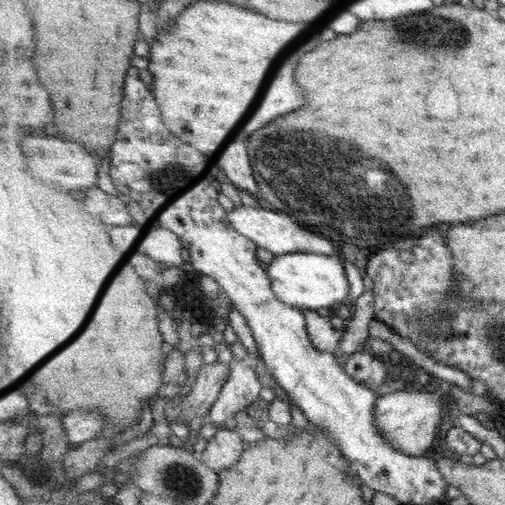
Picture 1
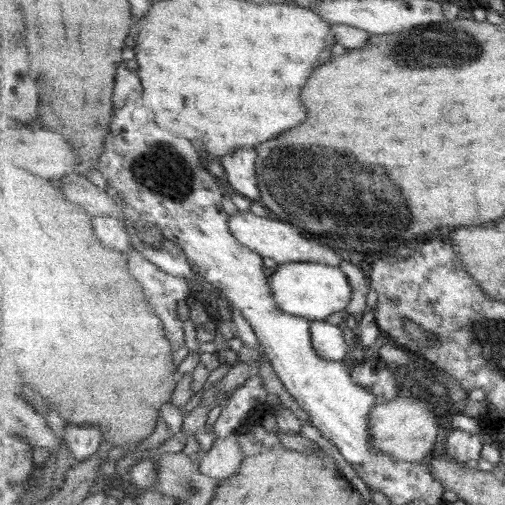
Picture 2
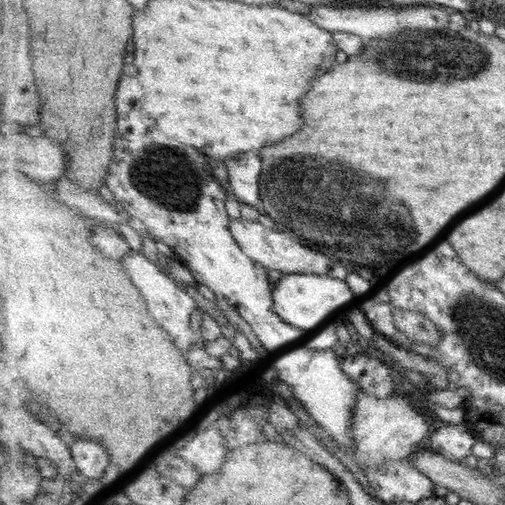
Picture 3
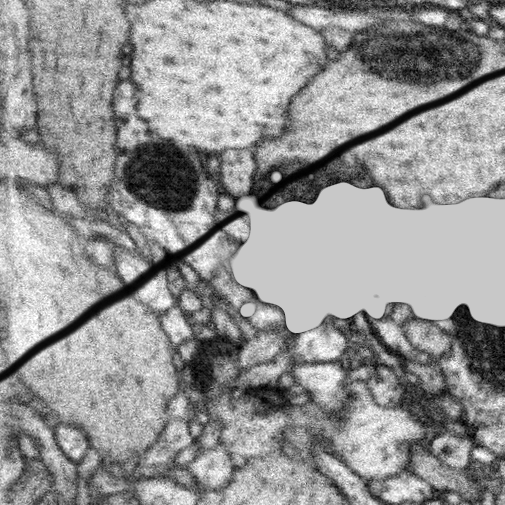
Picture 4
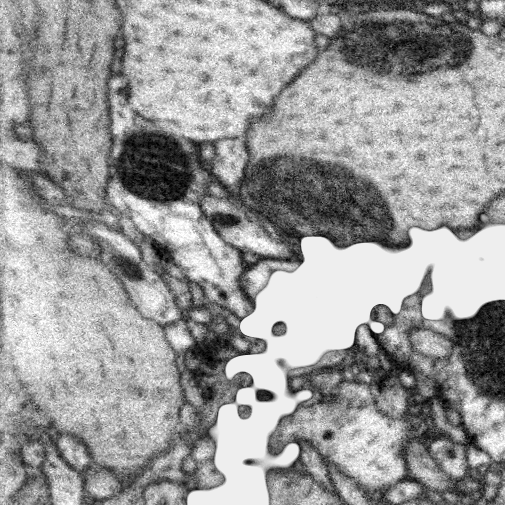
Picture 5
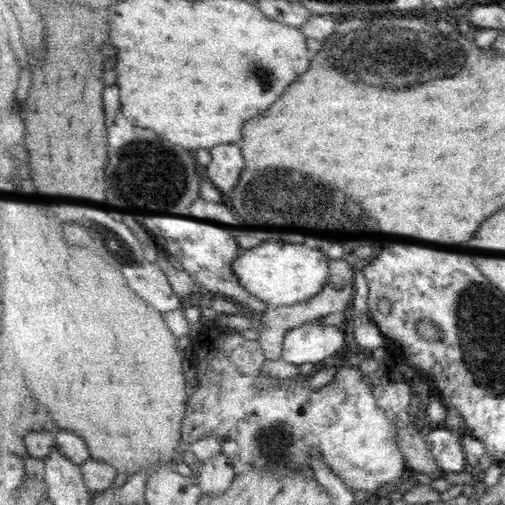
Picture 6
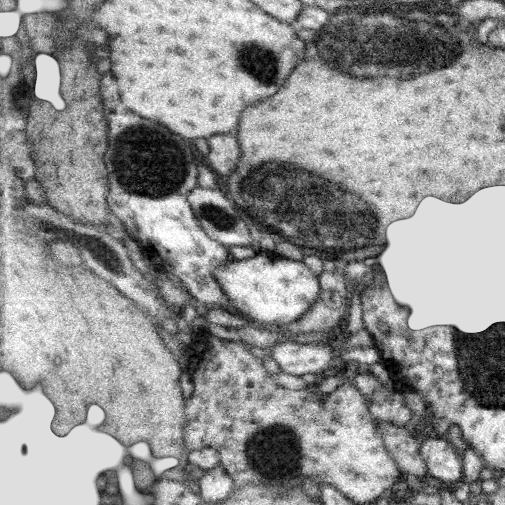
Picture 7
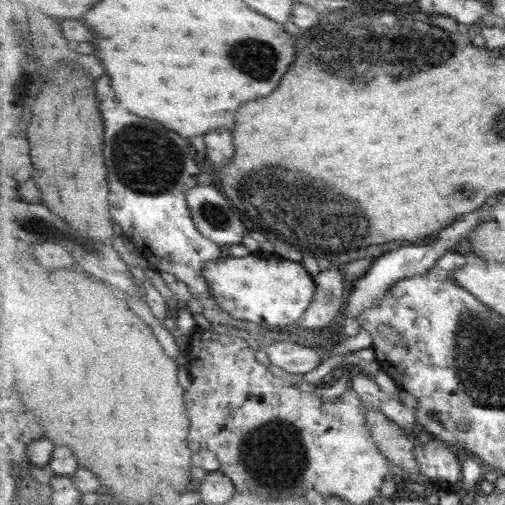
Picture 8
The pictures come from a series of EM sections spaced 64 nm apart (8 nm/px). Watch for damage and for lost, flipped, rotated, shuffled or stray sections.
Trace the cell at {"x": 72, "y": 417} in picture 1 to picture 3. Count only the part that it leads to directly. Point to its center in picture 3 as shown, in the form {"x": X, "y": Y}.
{"x": 92, "y": 458}

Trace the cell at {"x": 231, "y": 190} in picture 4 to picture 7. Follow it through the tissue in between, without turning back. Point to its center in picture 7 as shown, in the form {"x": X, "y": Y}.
{"x": 225, "y": 151}

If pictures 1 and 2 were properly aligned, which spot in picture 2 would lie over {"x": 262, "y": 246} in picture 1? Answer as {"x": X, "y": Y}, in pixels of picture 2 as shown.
{"x": 272, "y": 256}

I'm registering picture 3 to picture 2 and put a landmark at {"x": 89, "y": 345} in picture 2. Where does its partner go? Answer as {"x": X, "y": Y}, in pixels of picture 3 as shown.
{"x": 96, "y": 354}

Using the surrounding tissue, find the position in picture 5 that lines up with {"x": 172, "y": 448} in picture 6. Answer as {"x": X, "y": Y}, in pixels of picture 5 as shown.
{"x": 171, "y": 456}

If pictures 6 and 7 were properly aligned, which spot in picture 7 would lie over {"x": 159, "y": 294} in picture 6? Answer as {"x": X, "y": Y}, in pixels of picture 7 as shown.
{"x": 157, "y": 305}

